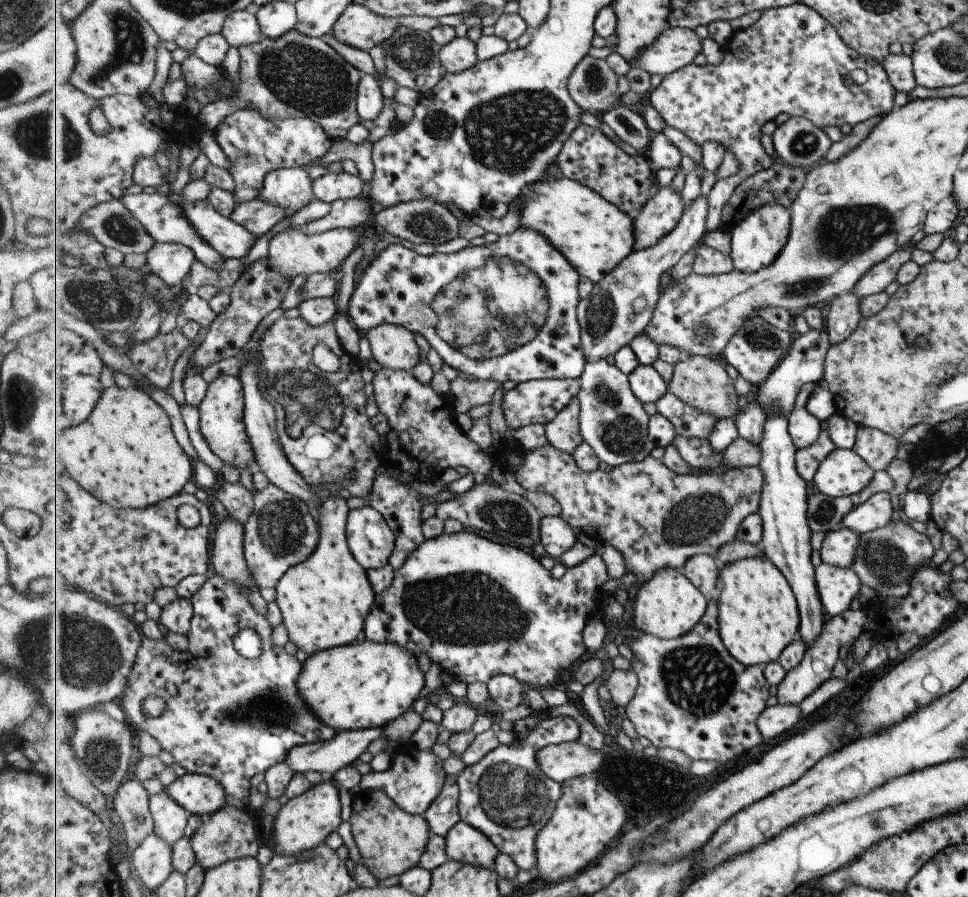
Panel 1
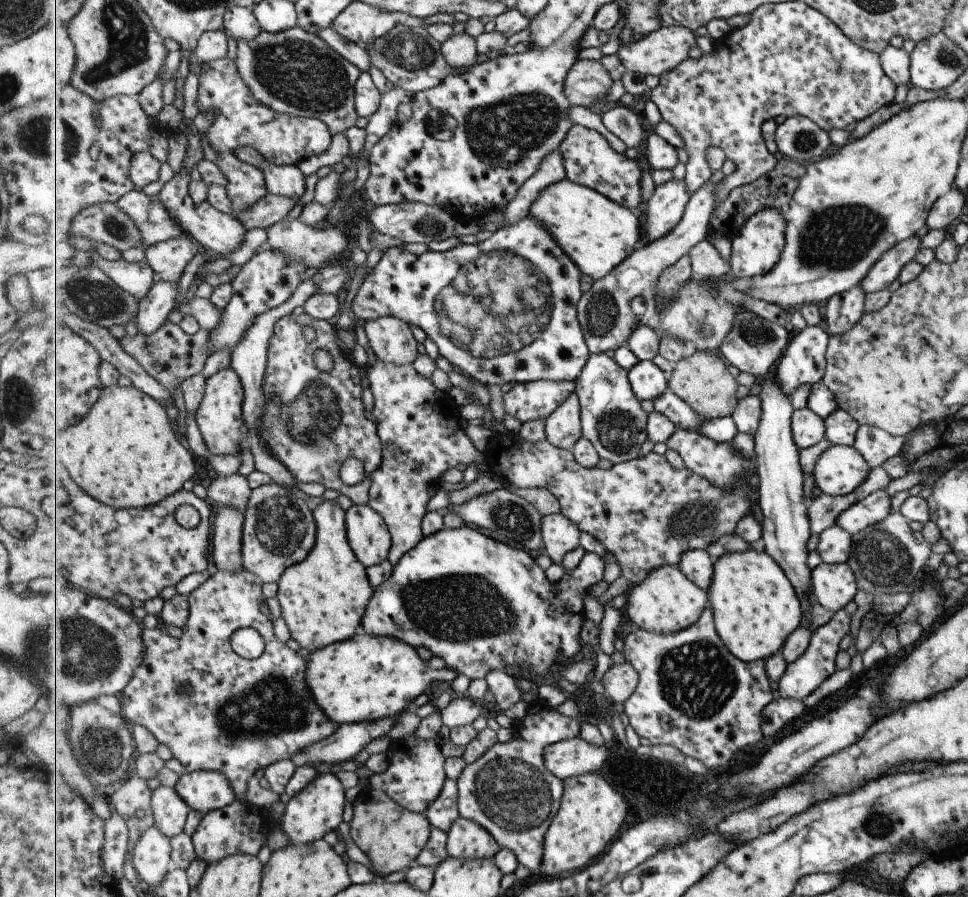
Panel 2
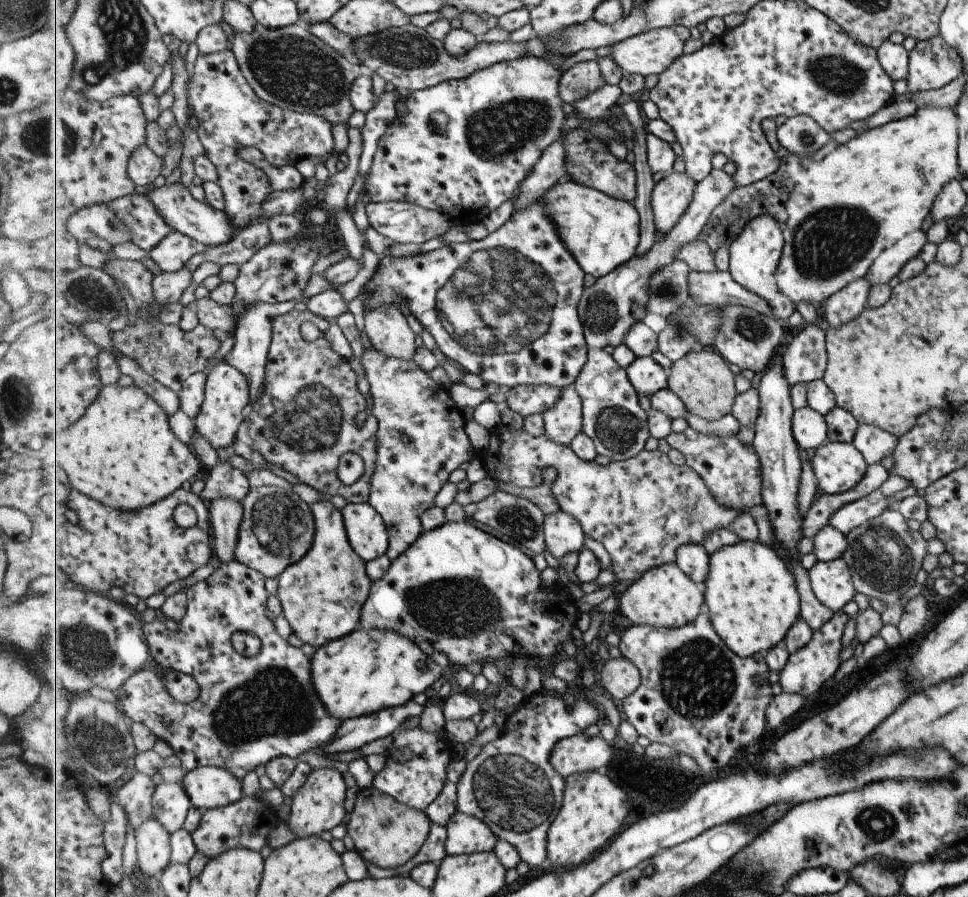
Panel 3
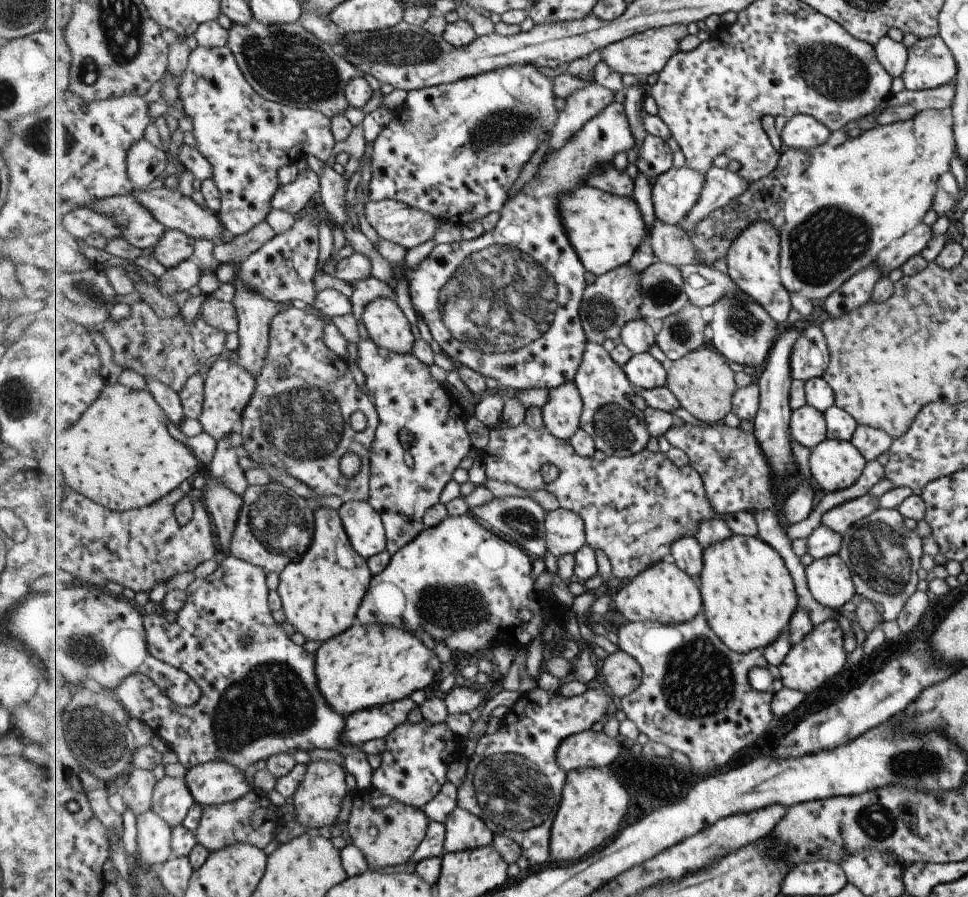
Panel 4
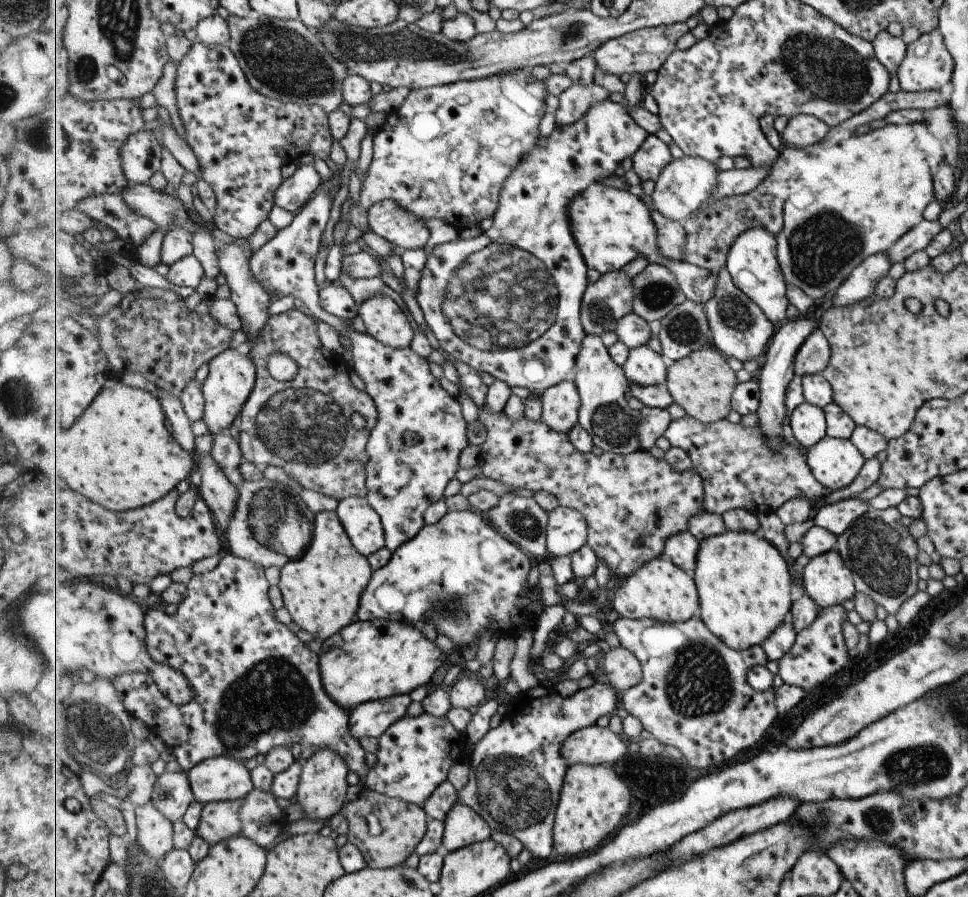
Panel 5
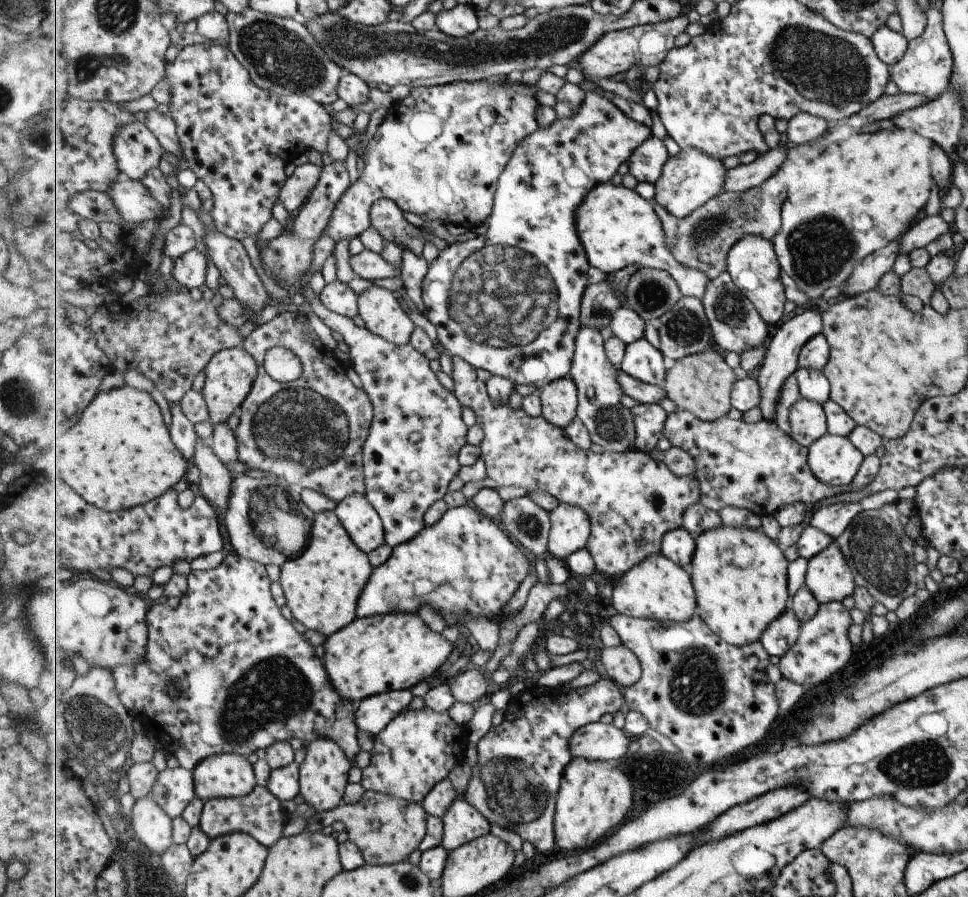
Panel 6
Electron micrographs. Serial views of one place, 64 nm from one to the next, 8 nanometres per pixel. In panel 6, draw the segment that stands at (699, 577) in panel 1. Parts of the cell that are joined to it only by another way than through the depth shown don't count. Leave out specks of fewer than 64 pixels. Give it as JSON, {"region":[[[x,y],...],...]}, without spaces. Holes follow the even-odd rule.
{"region":[[[685,528],[675,529],[665,535],[662,554],[679,564],[690,569],[695,556],[696,540]]]}

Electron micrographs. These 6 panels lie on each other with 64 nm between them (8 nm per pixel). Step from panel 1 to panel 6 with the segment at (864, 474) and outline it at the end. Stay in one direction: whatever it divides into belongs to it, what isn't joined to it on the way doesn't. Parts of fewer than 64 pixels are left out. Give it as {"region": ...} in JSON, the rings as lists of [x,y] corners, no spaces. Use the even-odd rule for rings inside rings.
{"region":[[[823,435],[810,446],[808,463],[815,476],[831,488],[849,485],[864,456],[847,437]]]}

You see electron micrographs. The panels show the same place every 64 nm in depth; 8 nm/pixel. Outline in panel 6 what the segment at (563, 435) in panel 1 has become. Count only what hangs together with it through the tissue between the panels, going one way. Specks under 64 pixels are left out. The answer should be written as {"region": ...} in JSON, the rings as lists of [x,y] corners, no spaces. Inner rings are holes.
{"region":[[[570,378],[555,380],[540,391],[542,415],[549,424],[566,429],[578,417],[580,393],[576,381]]]}

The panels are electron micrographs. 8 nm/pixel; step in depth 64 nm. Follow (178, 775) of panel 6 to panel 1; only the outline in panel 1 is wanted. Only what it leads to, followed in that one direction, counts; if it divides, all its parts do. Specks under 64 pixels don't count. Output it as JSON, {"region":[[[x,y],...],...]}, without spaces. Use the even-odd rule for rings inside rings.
{"region":[[[166,788],[150,796],[150,809],[154,818],[154,833],[169,846],[175,846],[185,837],[185,829],[192,814],[180,802],[173,800]]]}

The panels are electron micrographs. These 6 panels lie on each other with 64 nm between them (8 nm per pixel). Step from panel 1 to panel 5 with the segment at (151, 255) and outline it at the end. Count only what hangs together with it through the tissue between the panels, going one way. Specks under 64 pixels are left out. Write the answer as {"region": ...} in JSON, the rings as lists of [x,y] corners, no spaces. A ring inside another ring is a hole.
{"region":[[[169,227],[161,246],[160,262],[169,267],[194,253],[194,234],[186,228]]]}

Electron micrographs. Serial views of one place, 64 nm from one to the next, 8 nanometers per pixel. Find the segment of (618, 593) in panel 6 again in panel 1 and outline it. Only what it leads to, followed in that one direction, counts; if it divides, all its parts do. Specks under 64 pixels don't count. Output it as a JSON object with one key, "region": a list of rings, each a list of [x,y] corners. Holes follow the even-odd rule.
{"region":[[[674,568],[661,569],[655,578],[638,588],[635,595],[634,624],[644,633],[676,639],[688,635],[695,630],[697,624],[704,619],[711,599],[706,597],[682,571]]]}

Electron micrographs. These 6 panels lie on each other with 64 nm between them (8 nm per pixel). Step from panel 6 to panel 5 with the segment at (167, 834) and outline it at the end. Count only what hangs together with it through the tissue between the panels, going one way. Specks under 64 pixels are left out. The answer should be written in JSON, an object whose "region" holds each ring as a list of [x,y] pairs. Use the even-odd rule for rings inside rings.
{"region":[[[151,802],[135,808],[137,844],[160,862],[174,849],[174,822]]]}

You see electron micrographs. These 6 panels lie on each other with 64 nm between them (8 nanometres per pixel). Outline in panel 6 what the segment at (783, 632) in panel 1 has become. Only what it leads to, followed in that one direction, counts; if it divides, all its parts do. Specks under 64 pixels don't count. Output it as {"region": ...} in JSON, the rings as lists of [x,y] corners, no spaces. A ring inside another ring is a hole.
{"region":[[[727,525],[703,532],[696,540],[695,556],[690,567],[698,598],[699,616],[722,640],[735,646],[745,646],[761,640],[775,620],[779,620],[791,605],[788,568],[790,561],[780,544],[762,529],[733,528]]]}

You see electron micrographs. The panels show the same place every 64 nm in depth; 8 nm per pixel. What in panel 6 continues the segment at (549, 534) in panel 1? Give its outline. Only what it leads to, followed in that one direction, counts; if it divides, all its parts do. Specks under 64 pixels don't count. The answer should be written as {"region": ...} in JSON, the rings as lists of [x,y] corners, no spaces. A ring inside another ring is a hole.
{"region":[[[560,503],[550,512],[552,530],[549,538],[549,556],[567,560],[577,550],[588,546],[592,535],[592,517],[584,508]]]}

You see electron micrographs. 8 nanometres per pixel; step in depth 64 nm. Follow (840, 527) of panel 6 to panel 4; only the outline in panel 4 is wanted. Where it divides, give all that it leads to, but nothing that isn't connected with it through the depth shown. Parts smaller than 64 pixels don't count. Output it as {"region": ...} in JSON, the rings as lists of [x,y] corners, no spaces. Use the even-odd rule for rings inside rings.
{"region":[[[867,494],[840,504],[839,507],[833,507],[831,511],[825,512],[822,524],[842,535],[852,524],[859,523],[861,519],[867,518],[879,509],[877,499],[877,496]]]}

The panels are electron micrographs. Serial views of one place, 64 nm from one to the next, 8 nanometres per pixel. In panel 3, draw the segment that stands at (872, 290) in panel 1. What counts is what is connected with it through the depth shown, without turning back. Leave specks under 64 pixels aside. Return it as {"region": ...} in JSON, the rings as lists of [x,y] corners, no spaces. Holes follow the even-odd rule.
{"region":[[[917,229],[884,248],[864,276],[867,280],[865,284],[869,286],[887,284],[893,276],[897,276],[903,264],[919,254],[925,243],[925,233]]]}

